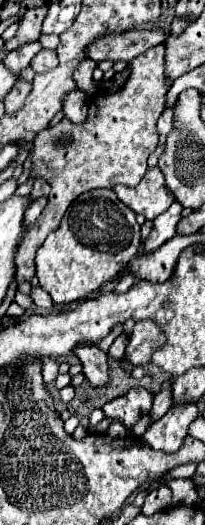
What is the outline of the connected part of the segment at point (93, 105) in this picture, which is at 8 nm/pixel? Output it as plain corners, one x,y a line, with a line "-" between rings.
156,45
146,53
138,55
134,61
140,65
130,67
130,77
126,85
110,95
94,95
88,107
88,117
82,125
72,123
64,117
60,123
46,127
34,137
32,143
32,179
44,177
50,183
48,203
36,223
26,231
18,251
16,251
16,281
30,281
34,277
34,257
38,247
44,243
48,233
56,231
62,215
70,203
92,189
128,185
136,187
148,165
148,157
158,147
156,121
166,109
166,93
170,89
164,73
166,47

